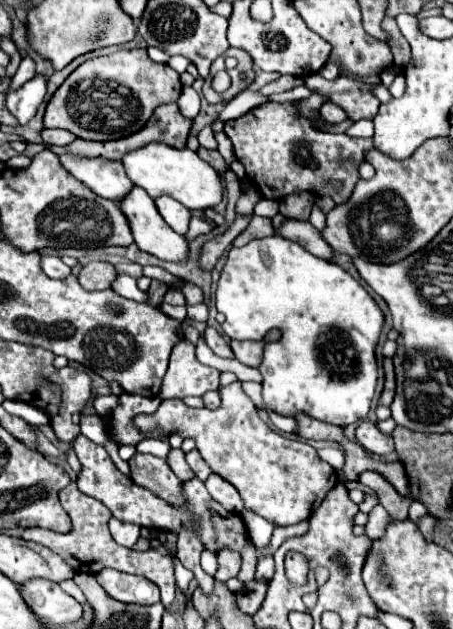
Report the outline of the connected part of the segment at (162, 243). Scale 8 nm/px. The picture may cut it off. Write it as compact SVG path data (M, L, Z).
M133 187L133 191L119 203L119 207L127 217L131 231L133 231L133 239L141 251L151 253L151 255L155 255L163 261L171 261L171 263L187 261L187 257L189 257L187 237L173 233L173 229L169 229L169 225L165 225L165 221L161 221L161 215L157 213L157 207L155 207L155 201L141 187Z

